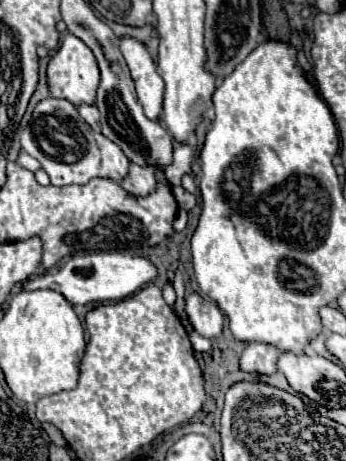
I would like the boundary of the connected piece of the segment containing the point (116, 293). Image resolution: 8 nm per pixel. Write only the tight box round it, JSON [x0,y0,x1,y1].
[25,252,157,304]

